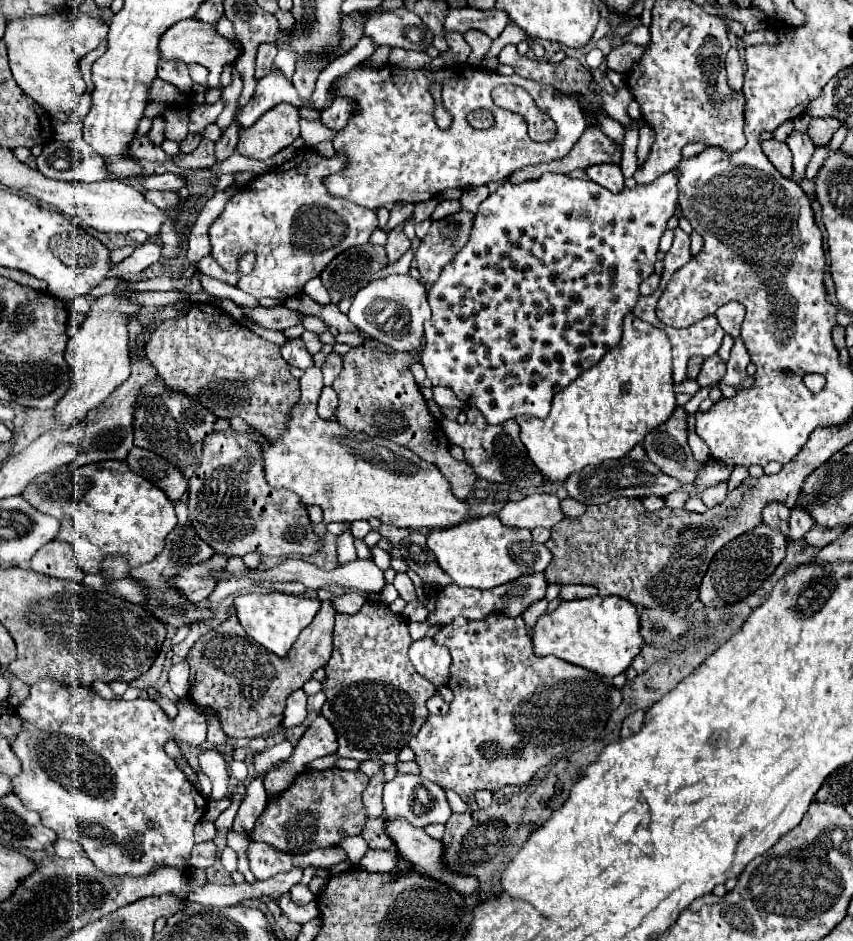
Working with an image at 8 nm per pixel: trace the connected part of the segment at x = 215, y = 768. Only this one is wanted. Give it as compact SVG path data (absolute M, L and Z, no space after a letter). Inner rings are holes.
M204 749L200 755L200 767L202 771L210 777L212 781L212 793L206 797L208 801L220 801L224 799L230 791L228 791L228 783L230 783L230 771L226 771L226 757L224 753L216 751L216 749Z

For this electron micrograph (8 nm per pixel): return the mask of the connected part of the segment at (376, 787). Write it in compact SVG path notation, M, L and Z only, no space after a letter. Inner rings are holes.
M378 773L370 779L370 785L362 793L362 801L364 801L364 809L366 809L368 819L378 819L384 811L384 807L382 807L382 787L384 787L384 775Z

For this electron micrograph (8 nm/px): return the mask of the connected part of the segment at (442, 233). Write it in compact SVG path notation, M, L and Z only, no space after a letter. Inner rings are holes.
M458 211L432 223L428 235L422 239L416 251L416 263L424 283L436 283L440 271L452 263L456 251L468 243L472 227L474 215L468 211Z

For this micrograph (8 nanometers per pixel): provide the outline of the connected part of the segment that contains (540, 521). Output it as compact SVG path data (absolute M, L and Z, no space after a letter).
M530 495L522 501L508 501L498 513L500 521L510 527L554 527L562 517L560 499L556 495Z

